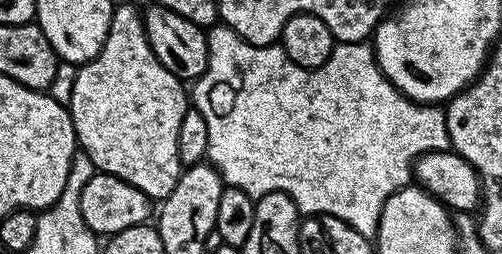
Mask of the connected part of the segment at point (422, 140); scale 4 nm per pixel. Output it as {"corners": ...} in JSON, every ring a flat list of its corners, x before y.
{"corners":[[223,23,208,29,209,57,207,58,207,70,198,78,191,88,191,104,199,113,203,114,203,122,207,122,207,138,209,150,208,163,217,169,222,181,226,185,243,190,243,194,251,197,271,194,272,192,285,192,295,202,298,213,310,216,334,216,347,226,351,226,359,234,373,238,376,237,379,218,387,198,395,194,406,183,405,180,414,175,415,161,428,152,443,152,449,148,449,135,447,134,447,122,445,121,444,107,436,104,418,104,411,100,390,82,383,74,381,67,377,65,377,54,373,51,372,43,360,44,338,43,333,49,331,58,323,62,318,68,304,68,291,58,281,48,280,43,267,46,255,46,249,44,239,34,235,34]]}

